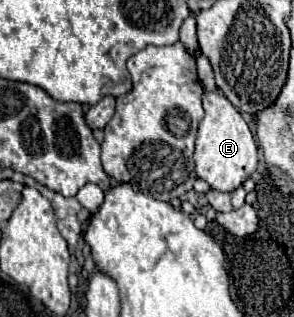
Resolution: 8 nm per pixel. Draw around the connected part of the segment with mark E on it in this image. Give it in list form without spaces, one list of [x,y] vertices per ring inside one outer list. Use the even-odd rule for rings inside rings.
[[[203,92],[203,110],[205,118],[199,122],[197,128],[195,174],[213,190],[233,192],[257,168],[257,146],[253,134],[239,110],[221,92]]]

